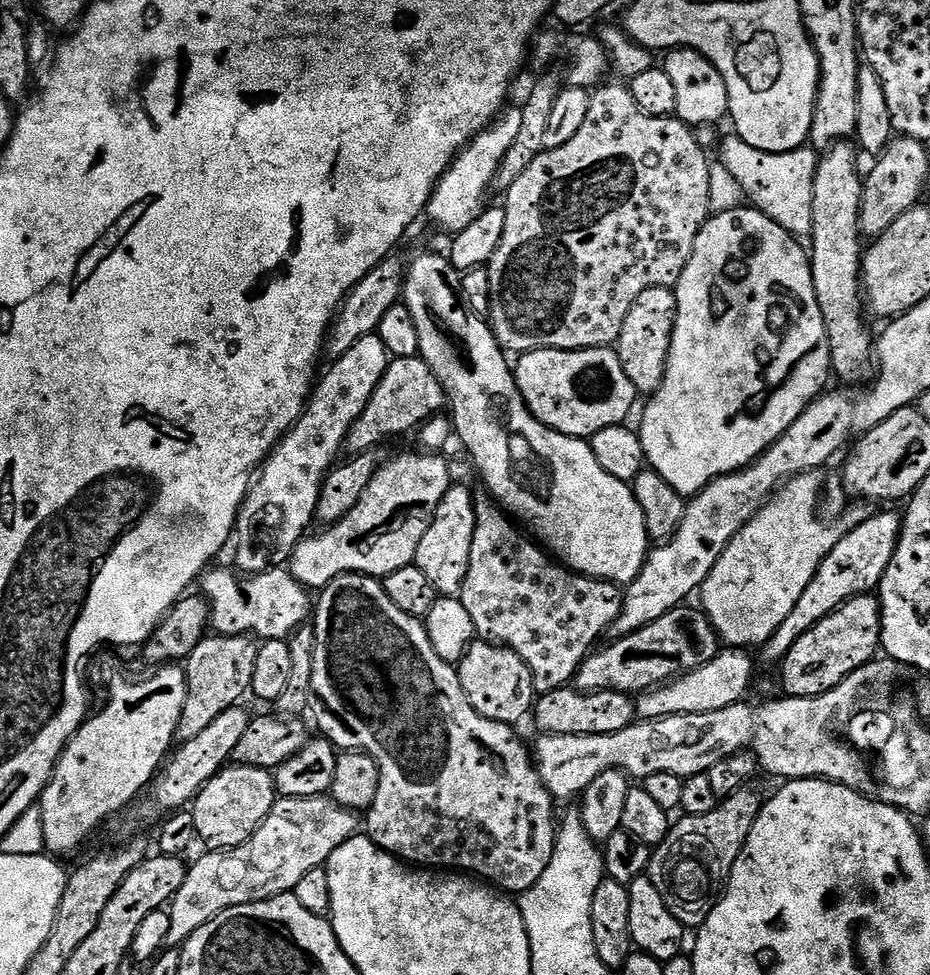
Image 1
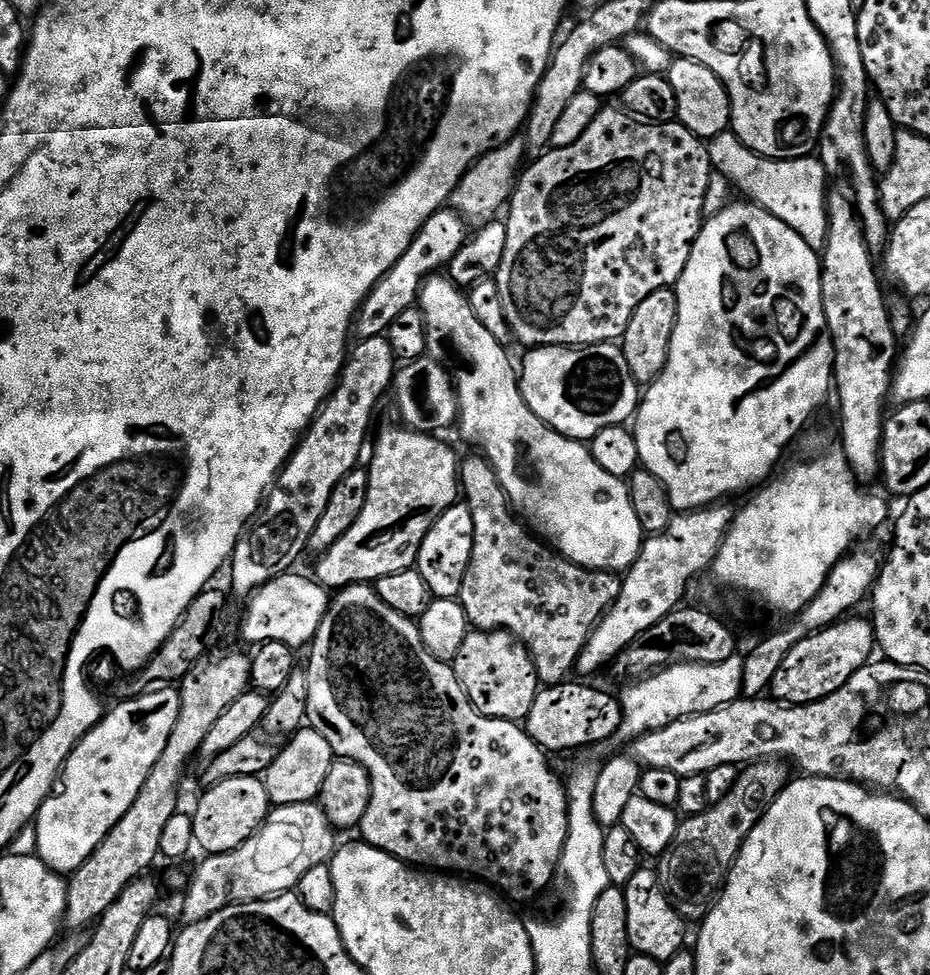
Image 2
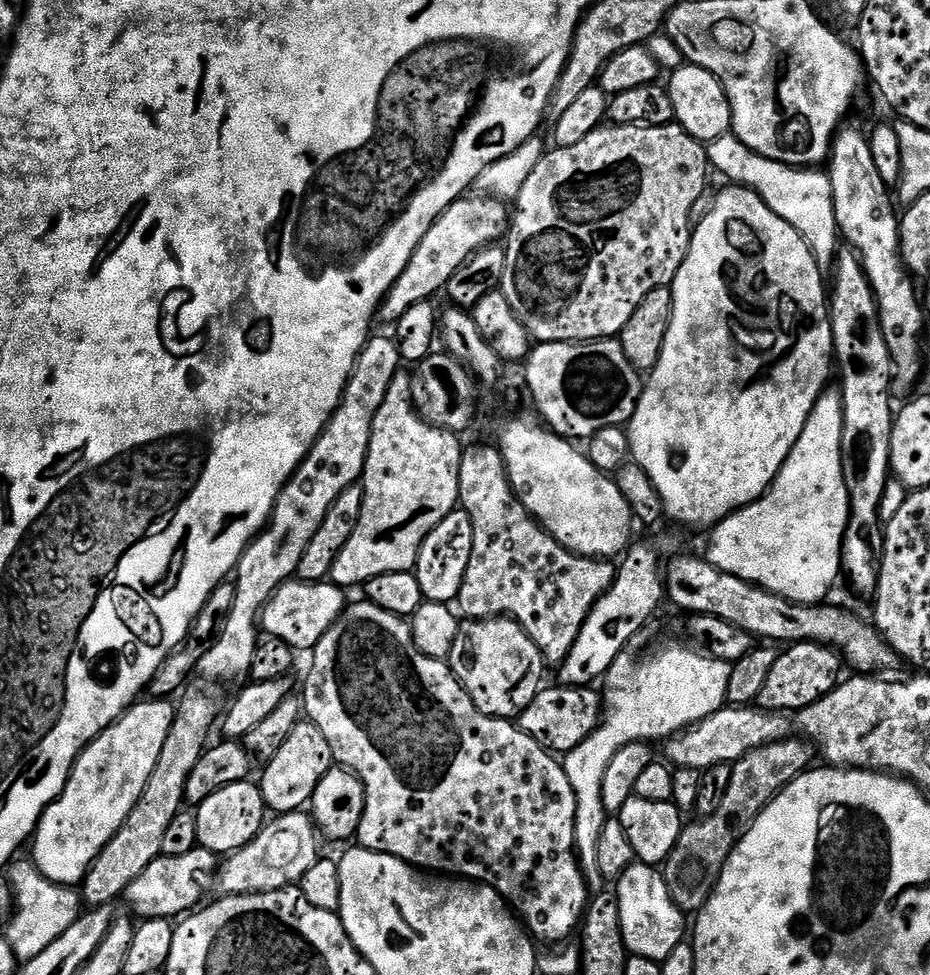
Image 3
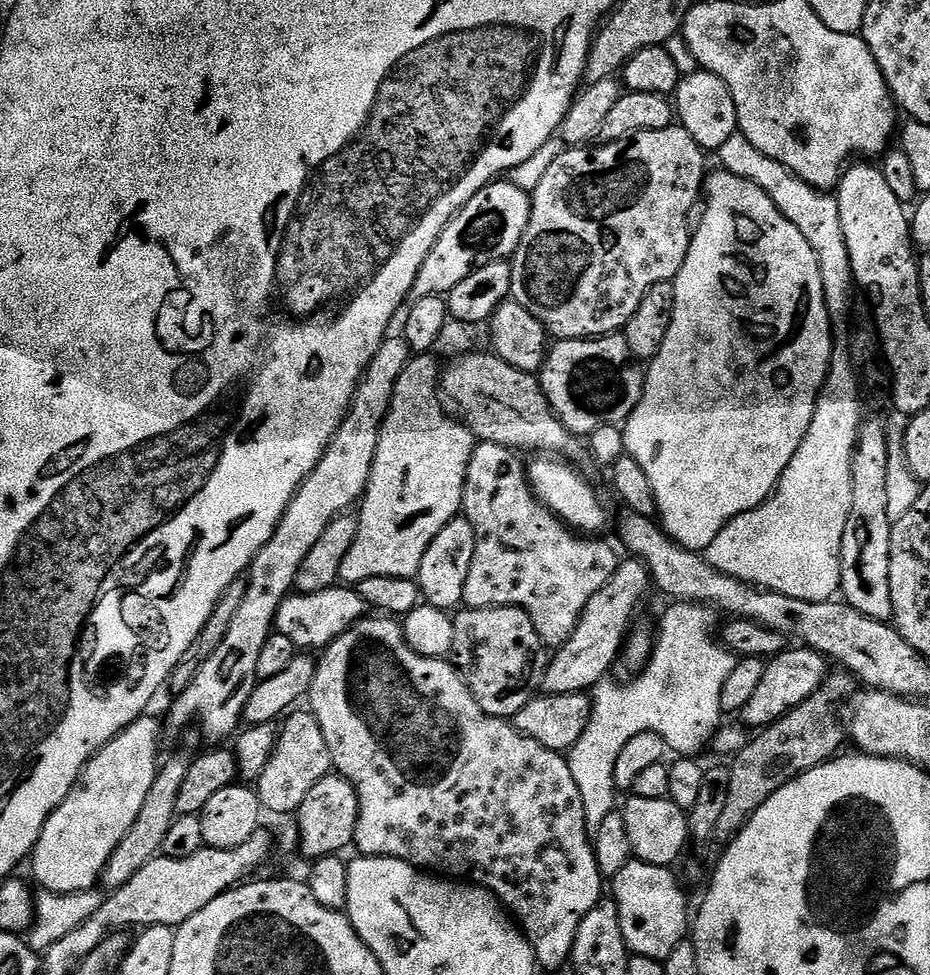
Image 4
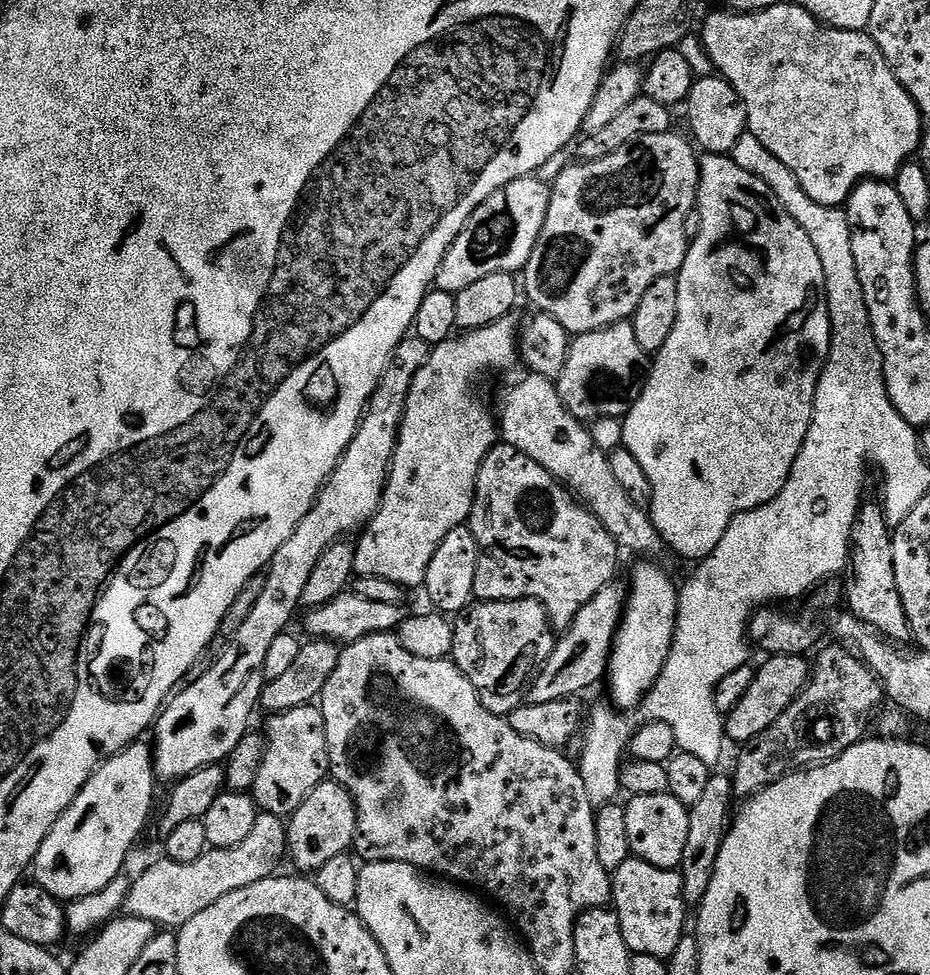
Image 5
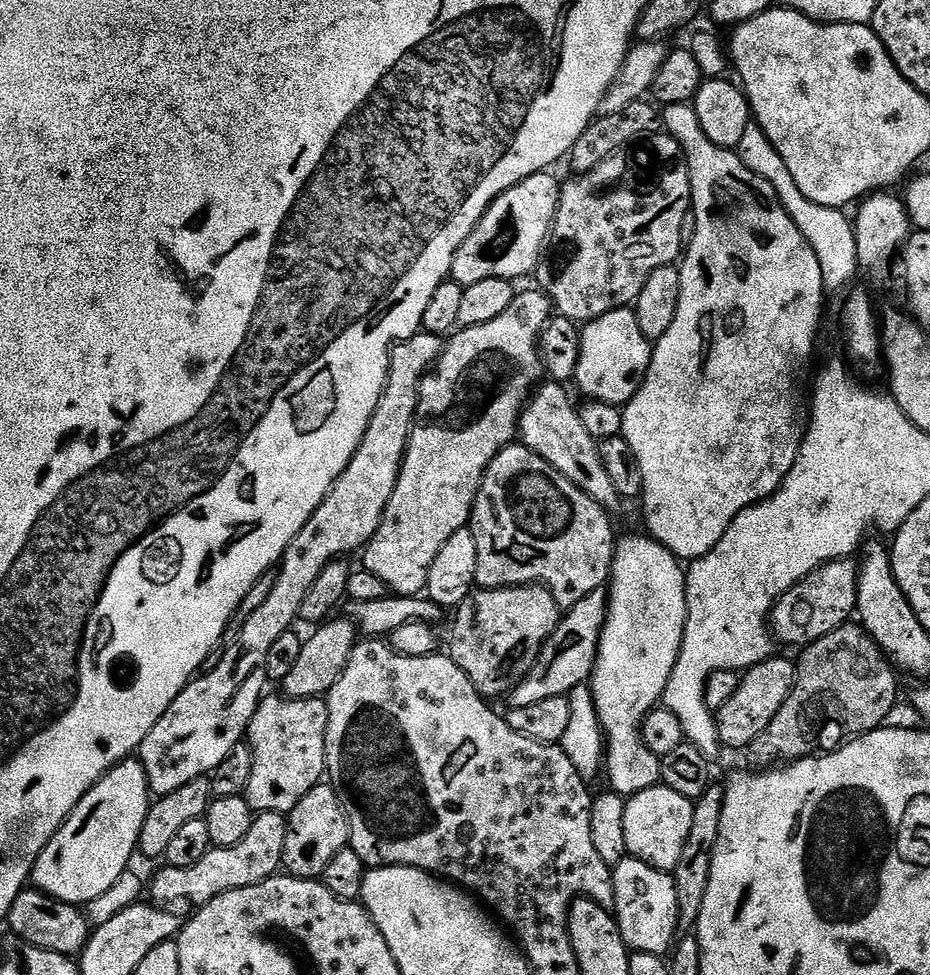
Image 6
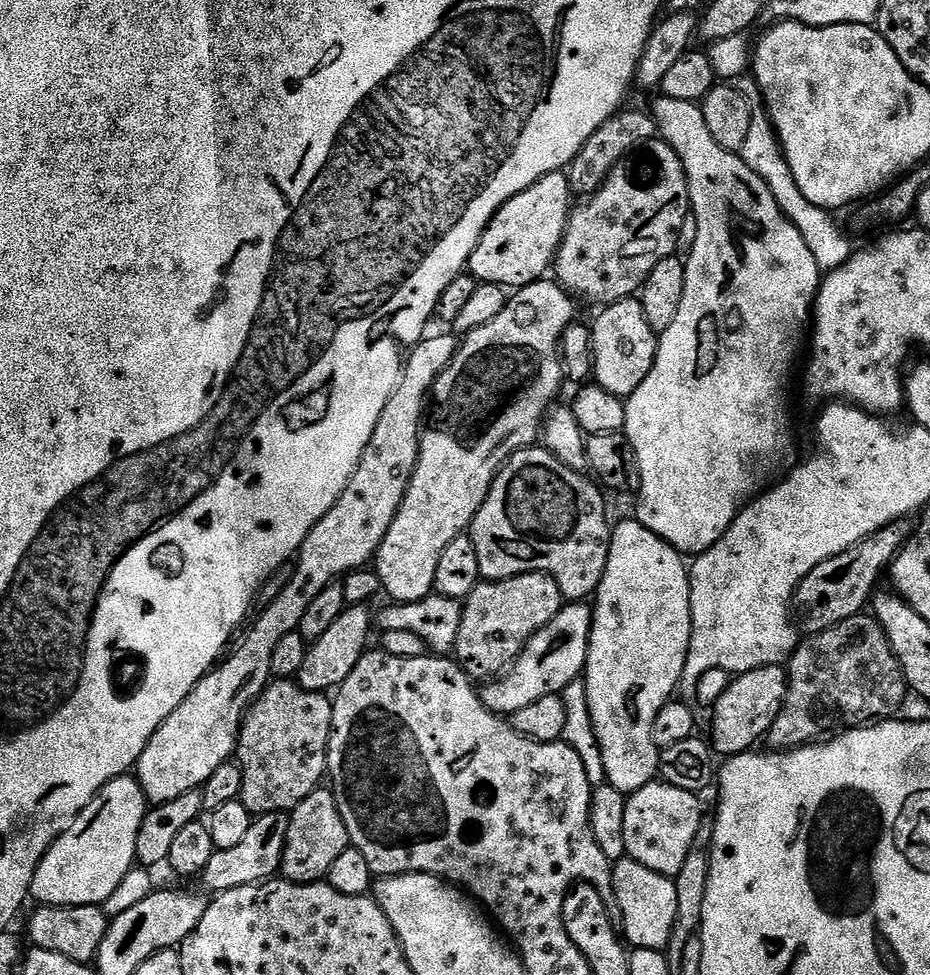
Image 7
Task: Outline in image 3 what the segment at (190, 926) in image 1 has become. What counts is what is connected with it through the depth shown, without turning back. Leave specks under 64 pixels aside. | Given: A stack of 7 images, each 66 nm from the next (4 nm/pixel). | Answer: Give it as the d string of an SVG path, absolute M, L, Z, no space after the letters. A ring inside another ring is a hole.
M285 812L269 819L260 833L244 848L239 848L219 865L214 877L214 888L220 896L241 896L251 892L273 892L279 888L299 885L306 870L321 859L321 837L309 813Z

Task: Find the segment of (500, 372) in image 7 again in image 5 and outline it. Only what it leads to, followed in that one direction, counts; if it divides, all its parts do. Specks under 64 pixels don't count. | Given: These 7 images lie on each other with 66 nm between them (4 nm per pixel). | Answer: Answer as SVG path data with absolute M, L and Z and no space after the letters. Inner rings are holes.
M515 315L502 318L485 328L473 328L451 340L435 345L426 362L414 374L408 390L404 415L400 417L400 433L392 464L388 467L388 481L380 505L359 533L355 541L354 566L356 576L377 576L399 584L405 590L419 589L426 578L434 550L450 534L450 530L463 528L472 514L472 499L476 493L478 470L498 443L498 420L484 400L476 397L472 380L479 376L492 376L495 372L508 372L518 364L518 320Z

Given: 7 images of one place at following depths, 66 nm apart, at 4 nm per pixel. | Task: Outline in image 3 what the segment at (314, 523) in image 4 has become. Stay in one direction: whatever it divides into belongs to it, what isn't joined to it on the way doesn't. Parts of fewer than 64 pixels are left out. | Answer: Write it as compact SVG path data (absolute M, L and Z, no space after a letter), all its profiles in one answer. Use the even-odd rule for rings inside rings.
M373 335L360 352L339 408L314 442L308 457L284 485L267 527L258 533L238 562L234 573L234 610L230 610L230 618L226 618L226 630L222 630L198 665L199 671L204 671L209 681L236 680L251 673L254 650L262 636L258 621L264 607L286 581L296 576L298 562L302 562L302 554L306 554L310 538L318 534L318 526L322 526L322 518L326 518L326 510L334 506L338 494L363 477L374 414L378 414L378 406L382 406L382 398L386 398L386 390L390 390L390 382L394 382L401 368L400 347L391 335Z

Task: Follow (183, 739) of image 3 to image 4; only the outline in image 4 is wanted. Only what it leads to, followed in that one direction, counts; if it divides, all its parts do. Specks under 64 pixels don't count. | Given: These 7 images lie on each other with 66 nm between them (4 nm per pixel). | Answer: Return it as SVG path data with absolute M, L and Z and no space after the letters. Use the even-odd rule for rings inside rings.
M191 755L172 756L168 761L166 760L159 765L154 778L154 786L150 786L150 794L146 794L146 802L142 802L142 811L138 814L138 818L134 818L134 826L130 826L130 830L126 830L126 838L122 838L122 842L118 842L114 854L106 862L102 877L105 889L115 890L126 886L126 882L130 882L130 878L134 878L134 874L138 874L138 870L142 870L142 866L146 866L146 862L161 855L167 831L177 818L178 794L182 791L182 782L186 778L186 774L190 774L193 757Z

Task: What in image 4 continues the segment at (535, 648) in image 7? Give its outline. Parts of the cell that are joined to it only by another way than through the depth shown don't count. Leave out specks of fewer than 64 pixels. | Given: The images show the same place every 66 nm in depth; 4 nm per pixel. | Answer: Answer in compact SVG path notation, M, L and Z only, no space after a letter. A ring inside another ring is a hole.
M624 558L619 561L606 586L586 602L586 610L580 615L574 634L565 644L555 649L554 655L544 669L543 691L547 694L574 694L588 692L603 676L613 670L612 663L618 660L622 649L633 627L632 619L650 589L648 567L635 558Z

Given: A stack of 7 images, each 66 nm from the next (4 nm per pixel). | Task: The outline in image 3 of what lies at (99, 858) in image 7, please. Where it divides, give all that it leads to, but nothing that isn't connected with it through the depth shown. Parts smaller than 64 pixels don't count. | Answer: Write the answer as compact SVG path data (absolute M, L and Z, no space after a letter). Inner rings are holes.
M141 699L82 750L62 794L45 810L30 844L32 863L50 882L76 886L83 881L84 875L88 873L93 862L100 857L102 850L110 842L110 838L114 838L114 834L118 834L122 822L126 822L130 810L134 810L138 798L142 798L142 794L146 790L146 782L150 782L150 774L154 774L158 754L162 754L166 734L170 734L170 726L175 717L176 704L171 699Z

